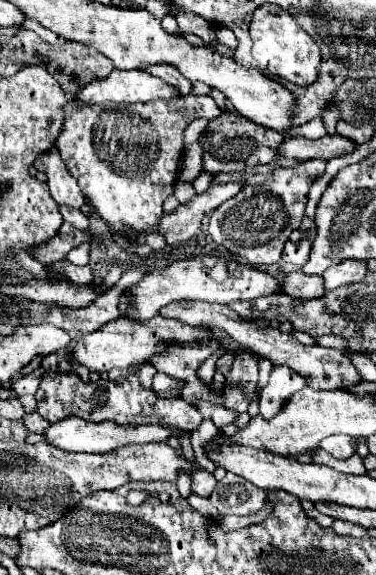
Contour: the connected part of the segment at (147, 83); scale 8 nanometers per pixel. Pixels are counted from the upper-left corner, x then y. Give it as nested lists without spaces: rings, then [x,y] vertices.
[[[113,71],[107,79],[95,79],[75,93],[77,103],[145,103],[155,99],[173,99],[175,89],[145,71]]]

